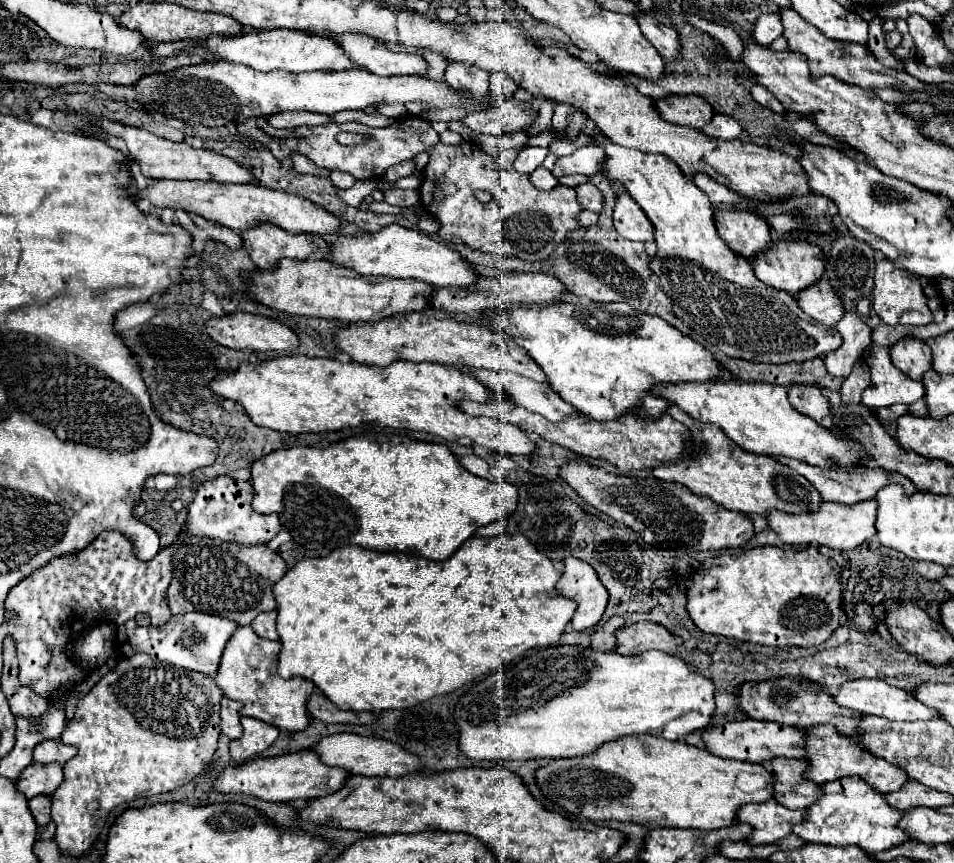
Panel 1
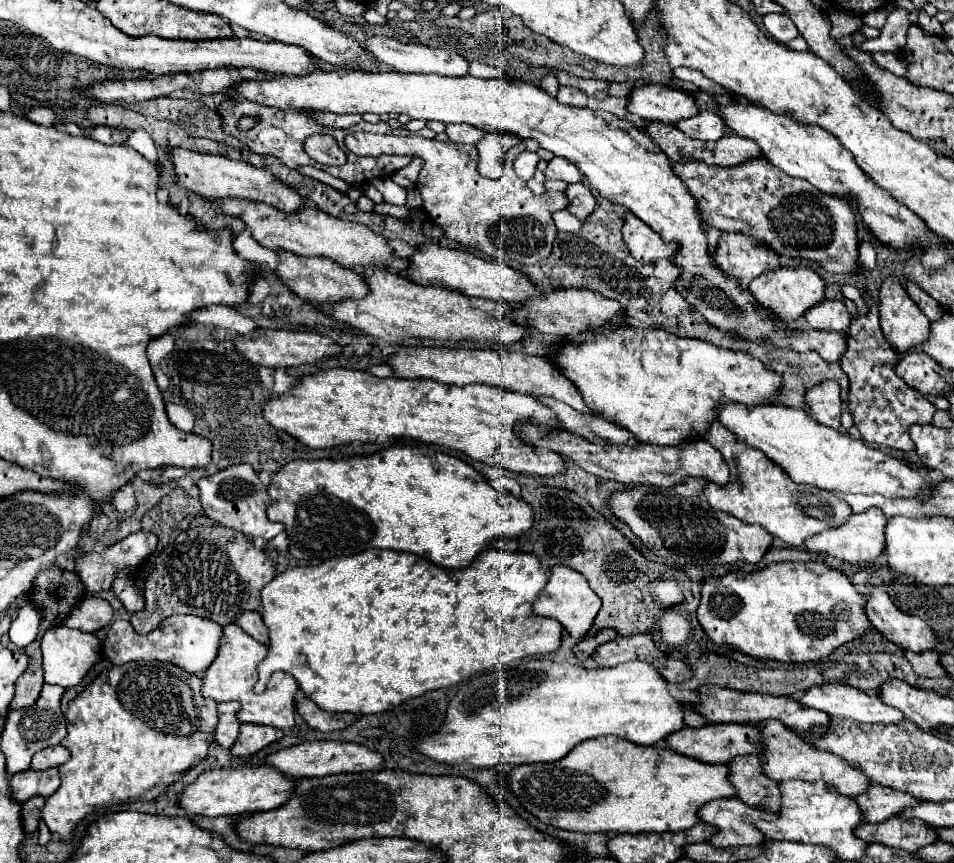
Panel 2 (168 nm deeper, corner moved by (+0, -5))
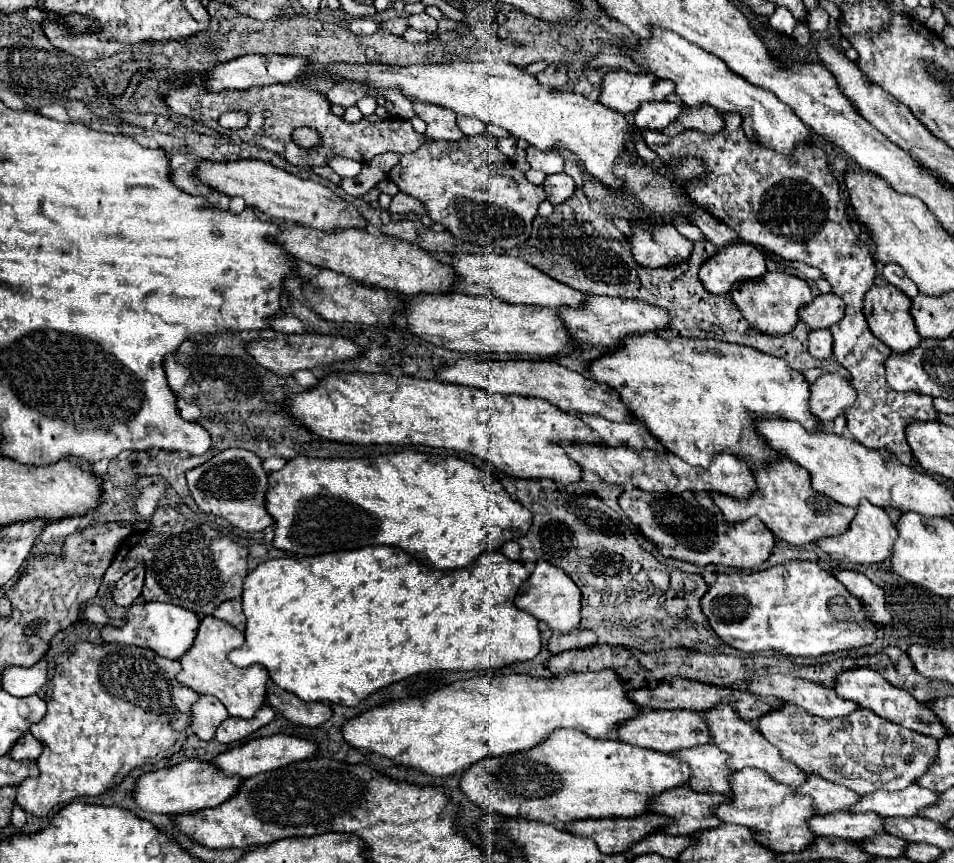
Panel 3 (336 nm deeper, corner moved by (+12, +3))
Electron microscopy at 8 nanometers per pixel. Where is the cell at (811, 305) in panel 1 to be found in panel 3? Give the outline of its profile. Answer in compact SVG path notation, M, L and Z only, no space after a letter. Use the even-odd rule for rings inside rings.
M820 294L800 308L800 318L810 330L830 328L844 316L844 302L836 294Z

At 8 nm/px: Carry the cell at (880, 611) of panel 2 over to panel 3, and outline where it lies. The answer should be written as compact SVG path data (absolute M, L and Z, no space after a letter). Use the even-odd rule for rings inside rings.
M838 570L836 578L846 584L846 588L862 602L870 620L878 626L892 626L892 616L884 606L884 592L876 584L872 584L862 572L854 570Z

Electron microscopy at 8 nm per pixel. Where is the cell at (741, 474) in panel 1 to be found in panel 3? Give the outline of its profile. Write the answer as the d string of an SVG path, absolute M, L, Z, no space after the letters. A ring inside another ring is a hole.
M736 456L736 458L744 464L748 464L748 468L752 470L752 474L756 478L756 492L752 492L752 496L748 500L734 500L726 494L710 492L712 500L722 510L726 520L744 522L752 516L758 516L778 540L782 540L790 546L804 546L804 544L812 544L824 536L842 534L848 528L848 524L854 520L856 508L836 504L836 500L816 492L810 484L808 472L804 468L796 466L786 456L780 460L776 458L768 464L760 464L758 468L754 466L752 460L748 460L744 456Z

